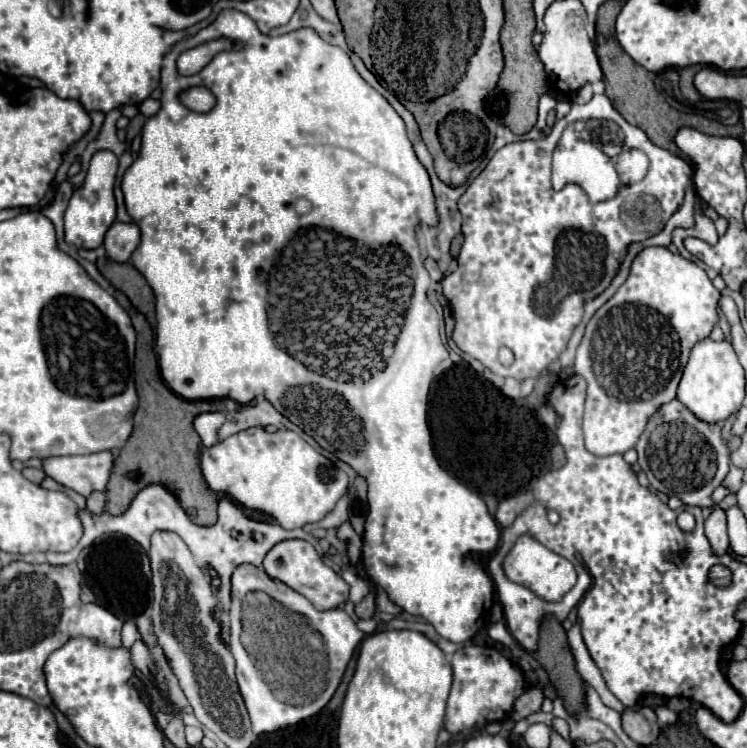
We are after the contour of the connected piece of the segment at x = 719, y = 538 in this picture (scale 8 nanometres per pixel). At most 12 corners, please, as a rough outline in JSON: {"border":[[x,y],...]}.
{"border":[[714,506],[706,536],[716,554],[728,550],[726,512]]}

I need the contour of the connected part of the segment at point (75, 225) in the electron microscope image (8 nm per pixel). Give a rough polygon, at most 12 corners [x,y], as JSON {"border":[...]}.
{"border":[[92,156],[64,214],[68,244],[98,248],[116,220],[118,158]]}

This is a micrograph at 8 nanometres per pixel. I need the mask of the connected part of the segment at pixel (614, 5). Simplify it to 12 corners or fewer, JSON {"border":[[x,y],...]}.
{"border":[[618,2],[596,20],[606,96],[660,148],[684,122],[614,34]]}

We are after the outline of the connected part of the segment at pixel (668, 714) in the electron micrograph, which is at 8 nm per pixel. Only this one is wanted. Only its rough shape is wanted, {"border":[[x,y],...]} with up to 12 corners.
{"border":[[656,706],[654,712],[662,726],[678,720],[676,712],[666,706]]}

